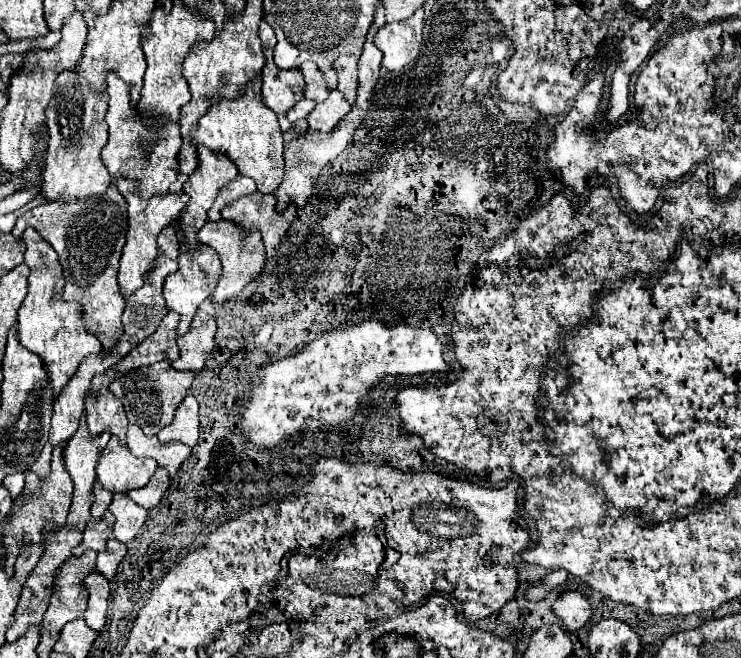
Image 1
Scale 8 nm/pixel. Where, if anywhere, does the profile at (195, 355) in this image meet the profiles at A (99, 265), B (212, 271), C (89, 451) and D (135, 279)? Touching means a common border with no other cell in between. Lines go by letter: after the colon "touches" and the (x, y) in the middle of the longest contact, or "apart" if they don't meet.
A: apart
B: touches (190, 324)
C: apart
D: apart

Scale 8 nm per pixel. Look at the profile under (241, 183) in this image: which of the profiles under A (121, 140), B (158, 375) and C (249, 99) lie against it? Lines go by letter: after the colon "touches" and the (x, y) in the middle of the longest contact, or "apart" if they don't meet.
A: apart
B: apart
C: touches (250, 178)

